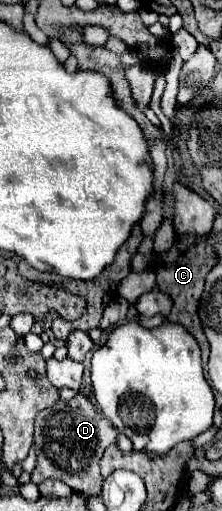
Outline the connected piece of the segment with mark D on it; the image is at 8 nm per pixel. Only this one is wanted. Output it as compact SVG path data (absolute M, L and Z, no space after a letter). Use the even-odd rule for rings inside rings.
M77 393L75 397L81 397L81 407L71 407L67 401L57 401L53 407L37 415L37 465L31 473L31 481L39 485L45 479L61 479L71 489L83 495L101 495L103 477L99 473L99 459L103 451L117 441L117 429L91 405L91 401L83 393Z

